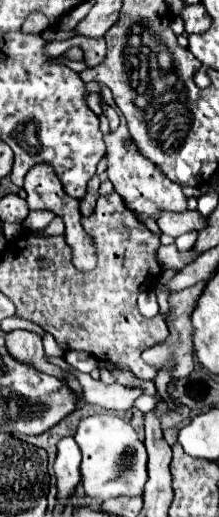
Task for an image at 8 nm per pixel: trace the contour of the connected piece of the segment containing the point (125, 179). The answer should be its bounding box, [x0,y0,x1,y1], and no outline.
[100,88,186,216]

